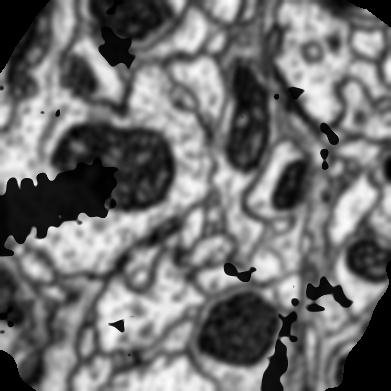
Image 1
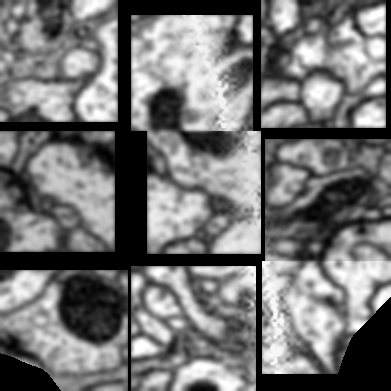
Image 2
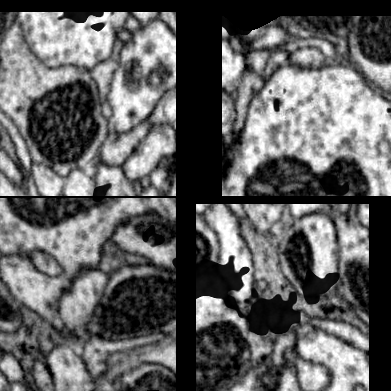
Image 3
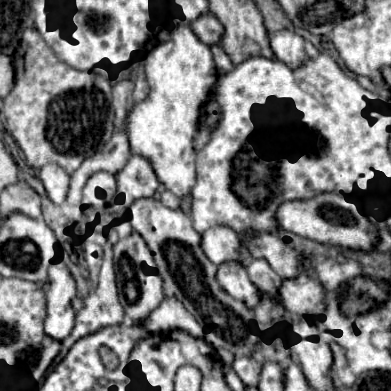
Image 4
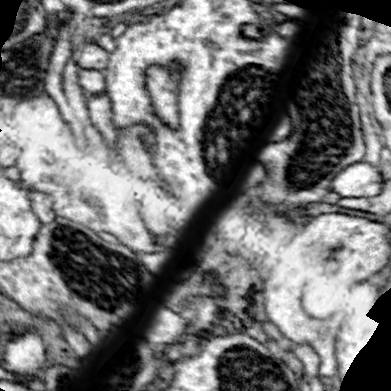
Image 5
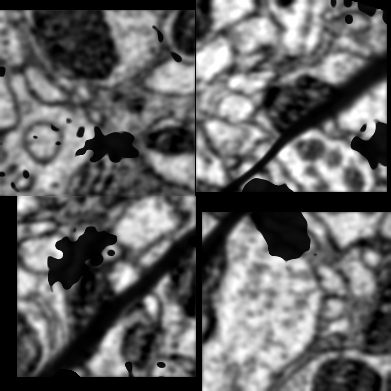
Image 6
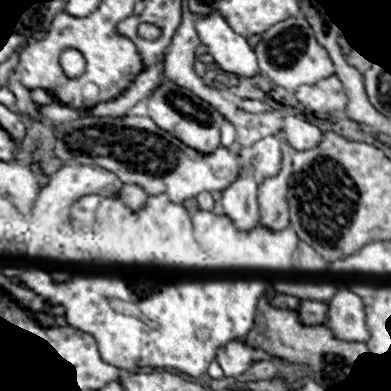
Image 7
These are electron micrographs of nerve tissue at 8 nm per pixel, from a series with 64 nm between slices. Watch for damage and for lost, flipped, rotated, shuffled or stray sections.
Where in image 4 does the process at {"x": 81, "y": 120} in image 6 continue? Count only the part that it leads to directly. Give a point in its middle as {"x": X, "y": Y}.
{"x": 152, "y": 366}

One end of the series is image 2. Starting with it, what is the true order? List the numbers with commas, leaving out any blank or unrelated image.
2, 4, 7, 1, 3, 6, 5

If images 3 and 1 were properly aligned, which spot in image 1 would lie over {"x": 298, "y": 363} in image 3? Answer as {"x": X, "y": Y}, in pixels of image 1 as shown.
{"x": 347, "y": 110}

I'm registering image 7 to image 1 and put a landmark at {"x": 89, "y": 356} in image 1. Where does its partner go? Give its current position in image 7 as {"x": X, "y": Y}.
{"x": 337, "y": 314}

